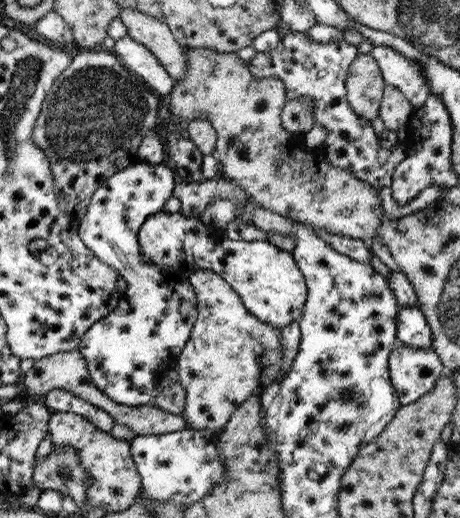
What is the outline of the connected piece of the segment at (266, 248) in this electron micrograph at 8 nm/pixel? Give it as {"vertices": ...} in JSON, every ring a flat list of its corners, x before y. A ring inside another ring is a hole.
{"vertices":[[159,211,150,215,140,227,138,242,142,251,142,260,158,266,162,270,174,268,183,273,198,270,212,271,227,281,240,297,243,307,263,322,282,328,280,372,273,383,266,383,257,392,260,396,264,389,280,383,296,359,301,340,299,319,307,299,307,283,292,252,282,251,269,242,245,242,234,239,230,233,212,229,199,218,191,218,182,212,168,213]]}

